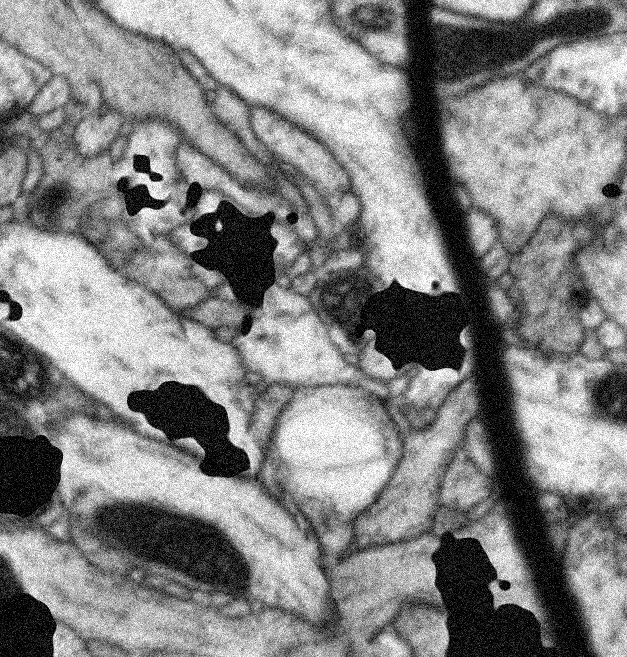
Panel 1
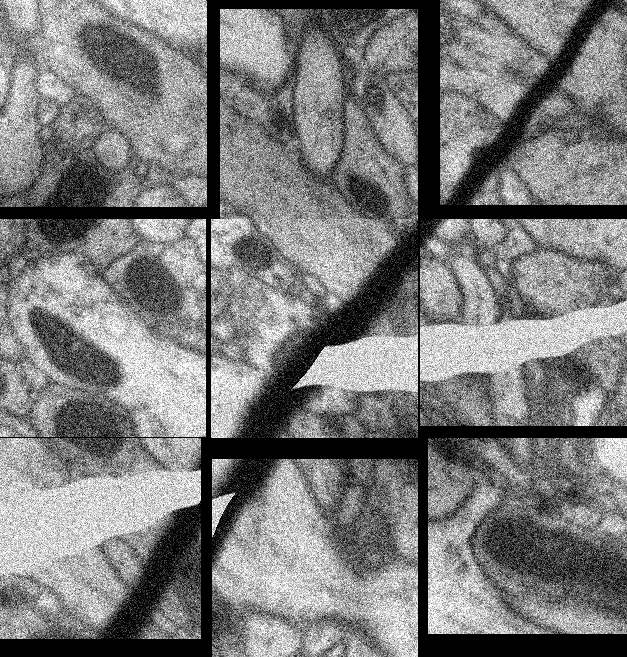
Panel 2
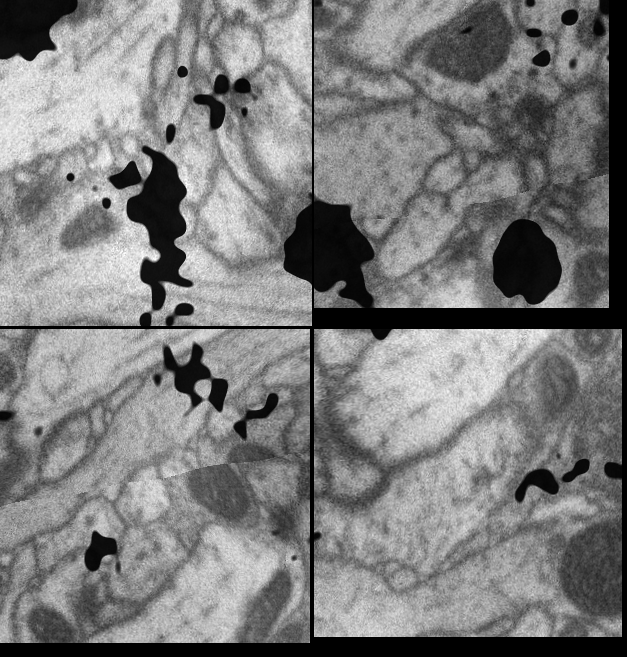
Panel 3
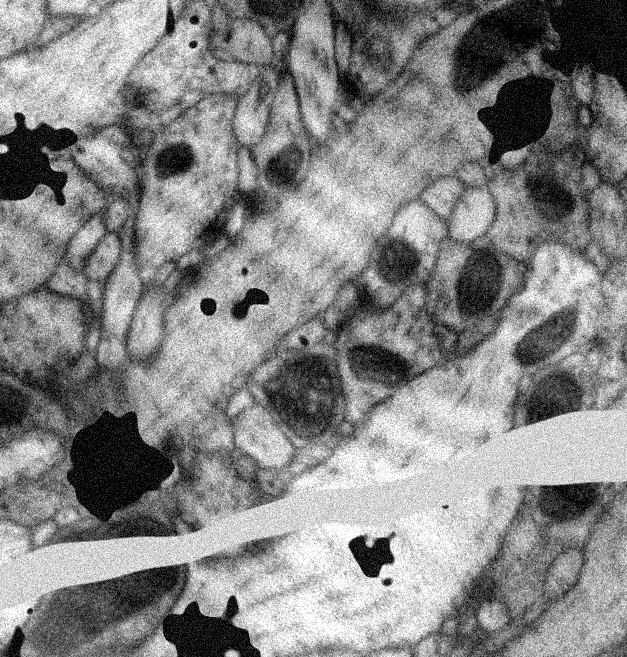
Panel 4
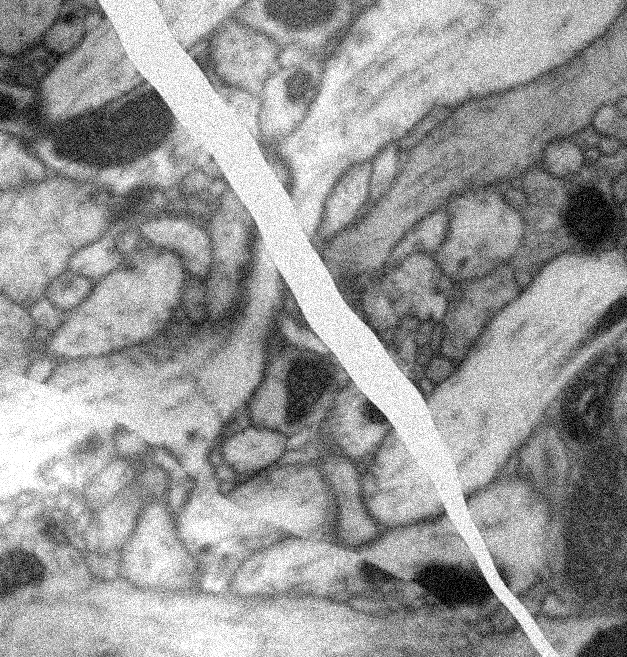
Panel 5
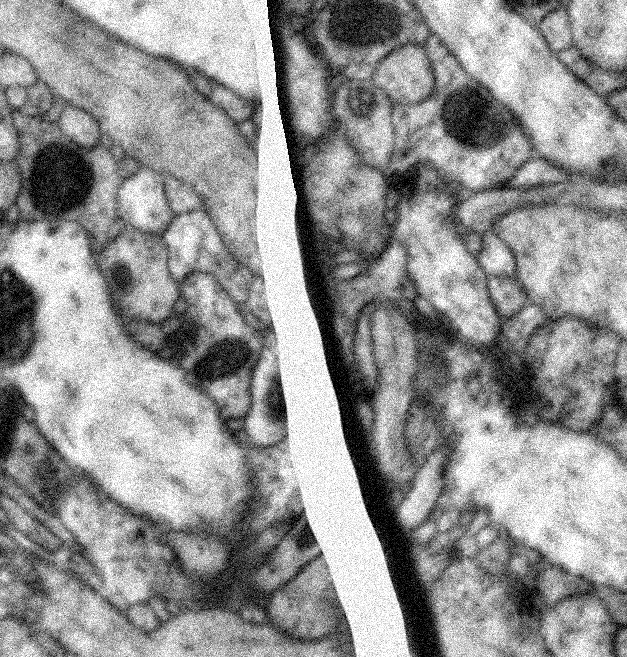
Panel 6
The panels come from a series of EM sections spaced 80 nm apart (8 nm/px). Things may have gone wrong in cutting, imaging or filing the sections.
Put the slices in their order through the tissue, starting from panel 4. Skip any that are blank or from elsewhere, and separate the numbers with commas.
4, 2, 6, 3, 5, 1

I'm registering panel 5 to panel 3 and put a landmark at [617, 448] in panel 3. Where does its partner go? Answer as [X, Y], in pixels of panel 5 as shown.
[619, 554]

